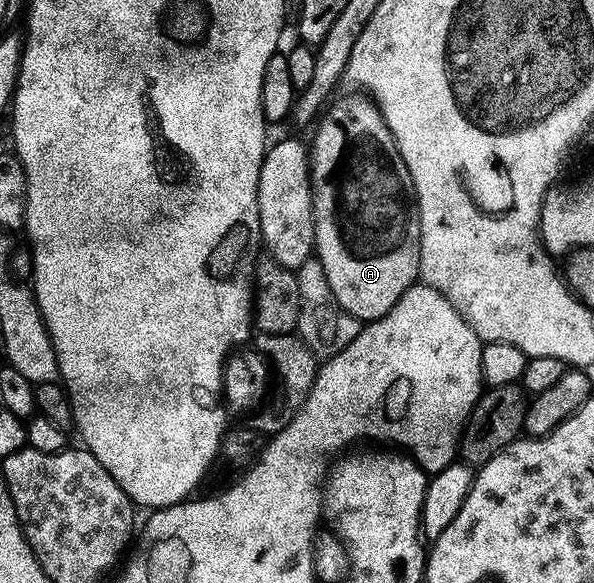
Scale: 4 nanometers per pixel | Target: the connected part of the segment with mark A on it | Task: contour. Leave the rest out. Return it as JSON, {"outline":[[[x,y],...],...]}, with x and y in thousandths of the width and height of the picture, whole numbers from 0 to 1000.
{"outline":[[[616,160],[584,161],[579,168],[566,166],[549,184],[547,194],[535,204],[529,218],[530,238],[520,244],[520,266],[524,273],[524,328],[527,329],[527,357],[530,358],[530,436],[545,456],[547,473],[552,475],[554,491],[561,506],[584,535],[606,549],[630,549],[641,544],[648,535],[675,515],[675,508],[689,492],[700,489],[707,475],[705,446],[709,441],[709,410],[705,407],[705,341],[699,336],[695,302],[675,261],[662,226],[648,213],[645,194],[631,180],[630,173]]]}

